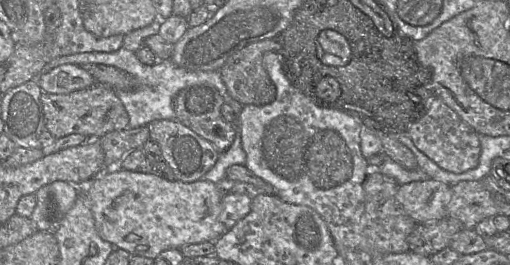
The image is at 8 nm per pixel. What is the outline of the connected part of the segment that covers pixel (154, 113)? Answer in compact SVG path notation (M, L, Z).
M157 19L144 28L129 32L124 36L122 47L115 52L87 52L55 58L48 62L40 73L49 72L53 68L64 64L83 65L94 63L114 66L130 74L137 80L137 88L133 91L116 91L129 115L129 129L148 125L156 120L175 120L176 114L173 108L174 97L184 88L203 84L209 84L217 89L225 103L232 106L237 113L238 121L244 106L229 95L220 71L189 71L175 65L170 59L159 60L157 64L150 66L139 61L135 52L144 45L146 38L159 35L160 27L161 19Z

